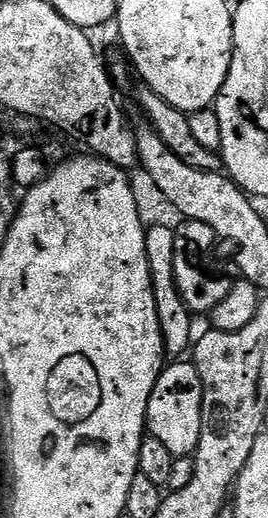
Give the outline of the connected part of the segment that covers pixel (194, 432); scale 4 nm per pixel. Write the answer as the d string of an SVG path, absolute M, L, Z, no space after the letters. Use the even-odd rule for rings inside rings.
M172 361L160 372L148 402L147 434L158 437L174 456L195 456L198 437L202 437L202 377L191 361Z

